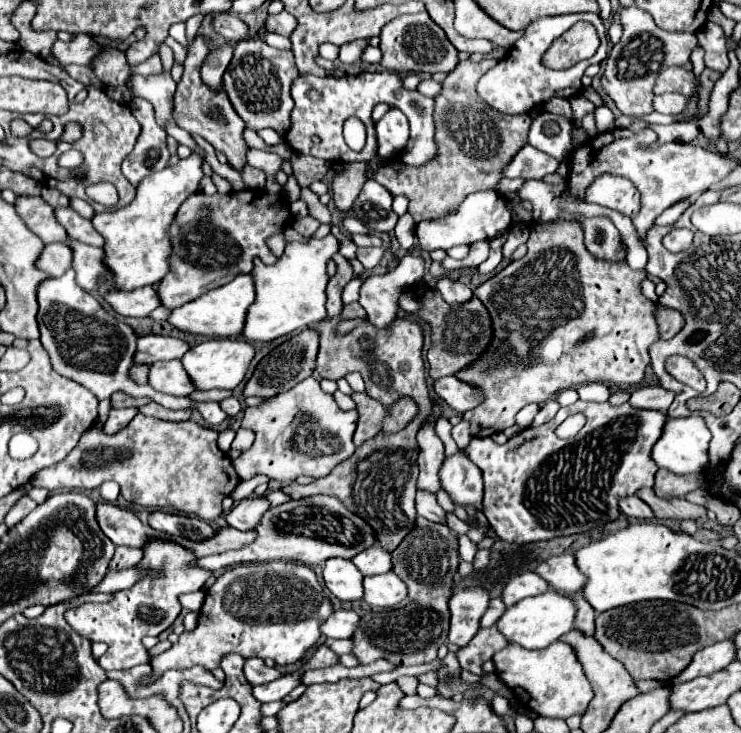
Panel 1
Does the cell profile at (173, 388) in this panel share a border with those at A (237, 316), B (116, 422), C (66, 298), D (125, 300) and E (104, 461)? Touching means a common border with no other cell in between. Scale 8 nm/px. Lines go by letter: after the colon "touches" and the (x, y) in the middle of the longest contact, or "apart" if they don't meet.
A: apart
B: apart
C: touches (166, 393)
D: apart
E: apart

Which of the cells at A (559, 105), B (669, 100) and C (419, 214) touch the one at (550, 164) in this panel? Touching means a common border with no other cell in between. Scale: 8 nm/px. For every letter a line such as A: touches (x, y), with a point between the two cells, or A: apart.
A: apart
B: apart
C: touches (513, 157)

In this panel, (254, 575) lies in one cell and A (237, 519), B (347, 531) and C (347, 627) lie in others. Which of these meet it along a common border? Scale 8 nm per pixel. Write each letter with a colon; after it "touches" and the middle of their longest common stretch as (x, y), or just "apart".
A: apart
B: touches (271, 560)
C: touches (325, 621)

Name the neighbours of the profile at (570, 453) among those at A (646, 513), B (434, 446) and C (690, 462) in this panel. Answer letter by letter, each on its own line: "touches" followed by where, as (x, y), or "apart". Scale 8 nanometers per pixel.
A: touches (620, 499)
B: apart
C: touches (656, 442)

